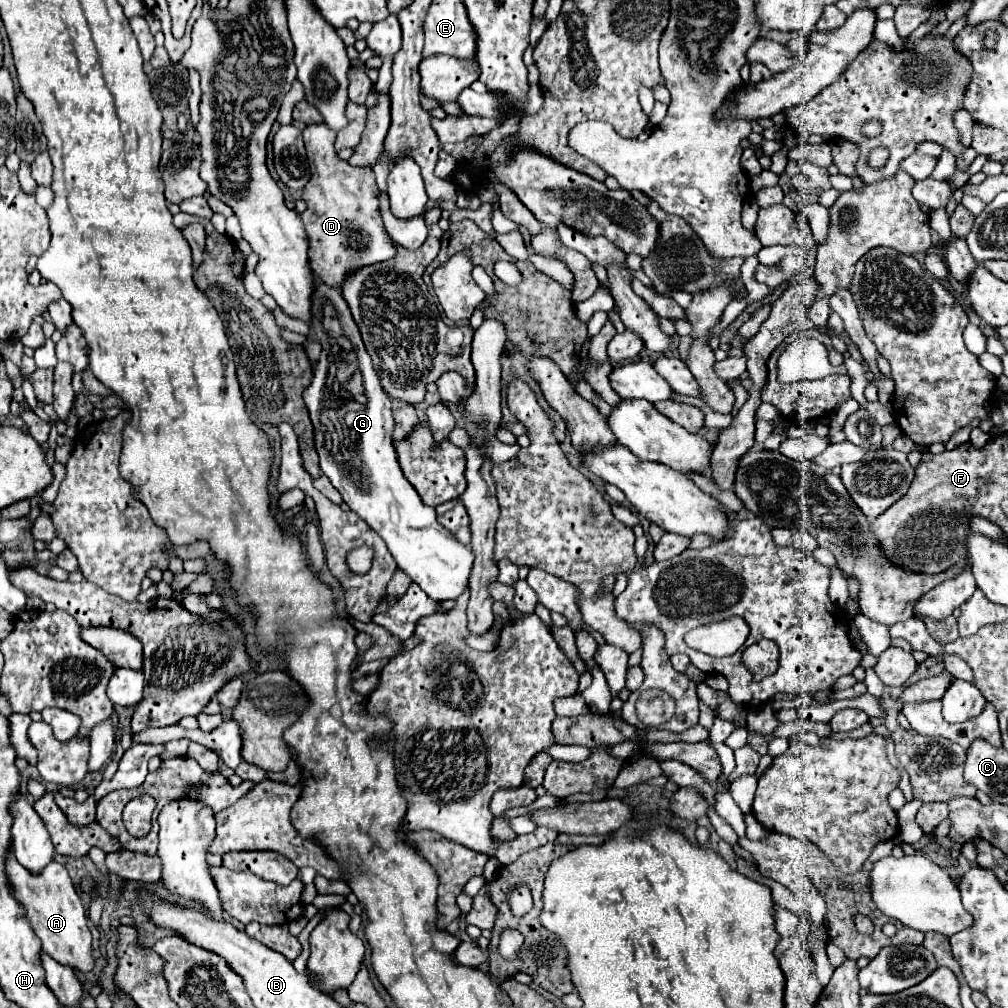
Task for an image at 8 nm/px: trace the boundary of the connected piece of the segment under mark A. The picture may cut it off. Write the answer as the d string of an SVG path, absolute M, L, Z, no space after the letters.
M9 849L7 857L5 857L5 875L9 879L13 897L19 901L19 905L25 911L27 921L31 923L33 933L41 939L43 951L49 953L55 961L69 965L73 969L81 969L81 971L93 969L91 933L87 927L85 909L73 887L73 881L69 877L67 869L61 863L51 861L49 865L45 865L43 871L33 875L17 861L15 851Z

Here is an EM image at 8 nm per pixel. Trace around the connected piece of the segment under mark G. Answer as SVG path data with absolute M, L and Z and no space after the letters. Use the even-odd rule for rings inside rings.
M313 275L313 283L315 289L311 295L311 329L323 345L323 351L319 355L319 361L313 365L313 377L303 391L303 401L313 421L315 449L319 453L321 471L341 493L349 509L377 531L401 571L405 571L431 599L455 599L457 595L461 595L461 591L465 591L469 583L473 551L453 539L453 535L437 521L435 509L425 507L413 485L405 479L397 461L397 451L393 447L395 419L391 399L381 387L379 375L373 369L373 361L365 351L359 327L353 321L349 305L341 295L343 291L329 287L317 275ZM321 299L329 299L335 305L343 321L343 329L355 345L353 365L337 365L333 361L331 345L319 323L323 303Z

